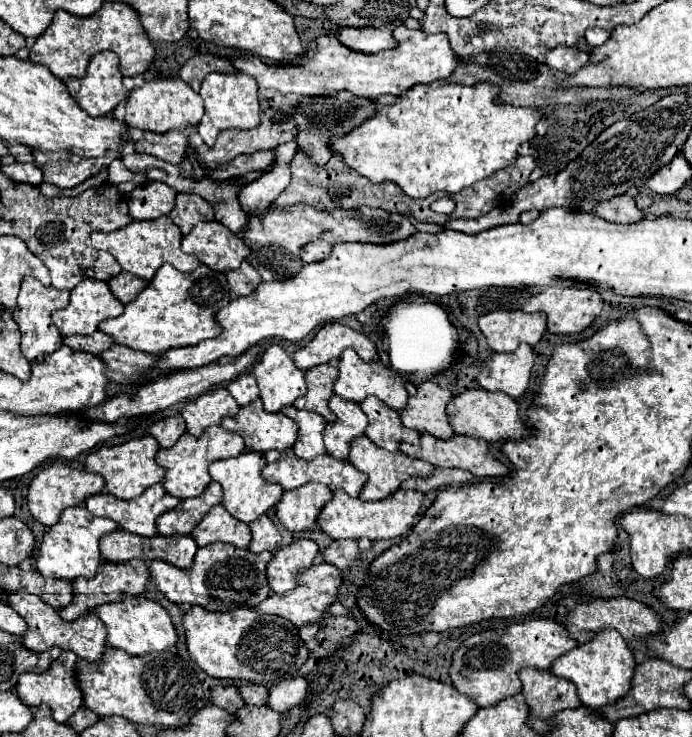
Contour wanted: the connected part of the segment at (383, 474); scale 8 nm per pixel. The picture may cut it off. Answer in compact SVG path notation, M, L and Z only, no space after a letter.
M361 435L361 437L357 437L355 441L353 441L353 445L351 445L351 455L349 455L349 463L353 463L359 471L363 471L363 473L367 473L367 483L365 483L365 487L363 487L363 491L361 491L361 499L363 501L381 501L381 499L385 499L385 497L389 497L391 493L395 493L395 489L397 487L401 487L401 483L405 481L405 479L409 479L409 477L417 477L417 475L425 475L423 471L421 471L421 467L417 467L417 465L421 465L421 463L417 463L415 459L409 459L405 453L389 453L389 451L385 451L385 449L381 449L381 447L377 447L371 439L367 439L365 435Z

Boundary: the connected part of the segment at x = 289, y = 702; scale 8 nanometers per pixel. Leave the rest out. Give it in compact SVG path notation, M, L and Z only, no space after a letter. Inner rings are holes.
M303 677L297 679L289 679L289 681L281 681L279 685L271 687L271 695L267 705L279 713L297 707L309 693L309 683Z

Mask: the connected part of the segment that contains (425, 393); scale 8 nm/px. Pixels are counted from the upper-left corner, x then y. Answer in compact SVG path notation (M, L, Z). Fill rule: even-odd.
M423 381L417 387L417 395L409 397L407 407L399 413L401 423L419 433L449 439L455 435L445 411L451 399L453 395L449 389L439 387L435 381Z

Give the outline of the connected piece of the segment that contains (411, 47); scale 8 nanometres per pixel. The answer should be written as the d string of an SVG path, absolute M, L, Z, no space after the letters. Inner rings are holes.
M397 25L395 39L399 41L399 45L395 49L379 51L379 53L355 53L353 49L347 49L343 43L339 43L335 35L323 35L316 40L317 50L311 59L311 69L303 69L303 65L267 65L257 57L235 57L233 63L241 73L247 73L257 81L259 99L273 99L273 95L277 95L277 93L283 93L283 95L289 95L289 93L295 93L295 95L335 95L341 89L347 89L353 95L363 95L363 97L371 97L371 99L377 99L377 97L389 95L389 93L391 95L403 95L411 87L415 87L417 83L433 83L433 81L447 79L447 77L451 77L451 73L459 65L463 65L463 61L451 49L445 33L427 35L423 31L415 31L415 29L407 29L405 25Z

